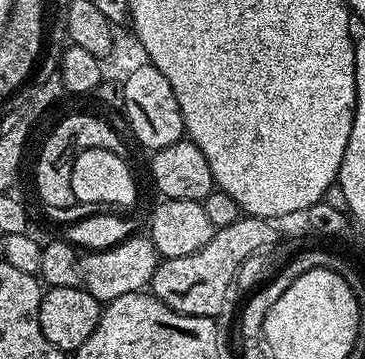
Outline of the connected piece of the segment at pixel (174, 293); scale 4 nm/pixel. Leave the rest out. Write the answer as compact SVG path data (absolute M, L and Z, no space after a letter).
M239 217L231 224L217 228L204 249L196 249L196 253L188 253L188 257L162 259L152 277L149 290L160 301L164 301L164 305L185 315L218 317L226 303L230 286L235 286L235 275L242 263L248 260L249 254L257 246L277 244L279 239L279 233L267 220Z

